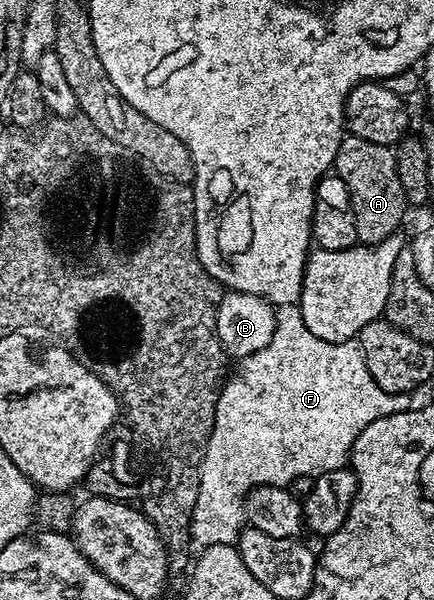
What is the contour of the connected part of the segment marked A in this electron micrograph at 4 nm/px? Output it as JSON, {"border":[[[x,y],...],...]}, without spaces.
{"border":[[[345,136],[338,147],[334,173],[346,183],[354,207],[354,219],[360,225],[395,225],[399,230],[405,224],[404,212],[409,212],[410,206],[398,177],[396,154],[388,148],[382,141]]]}

